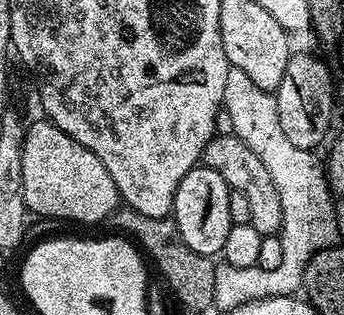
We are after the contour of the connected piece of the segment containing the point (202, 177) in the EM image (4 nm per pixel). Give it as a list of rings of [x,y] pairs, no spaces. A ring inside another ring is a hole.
[[[204,164],[194,166],[191,172],[187,172],[187,176],[183,176],[183,180],[179,180],[171,217],[177,222],[179,236],[183,236],[191,251],[208,256],[220,255],[227,240],[227,232],[231,232],[233,227],[229,192],[230,188],[223,176]]]

